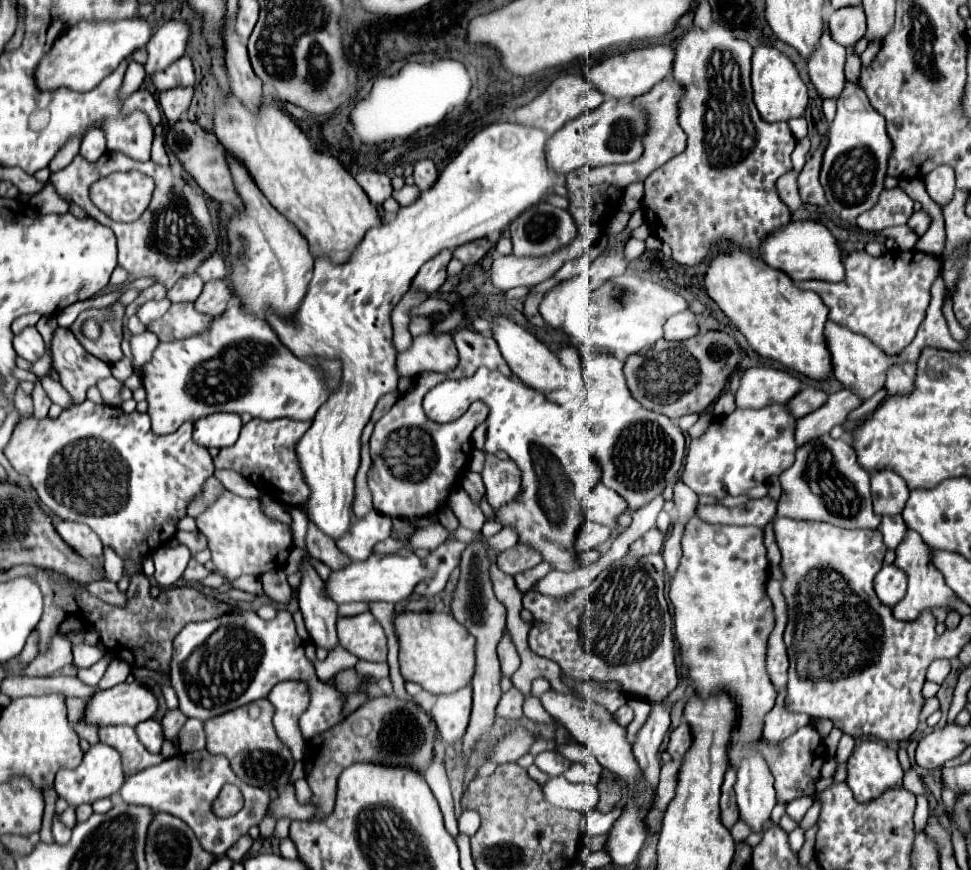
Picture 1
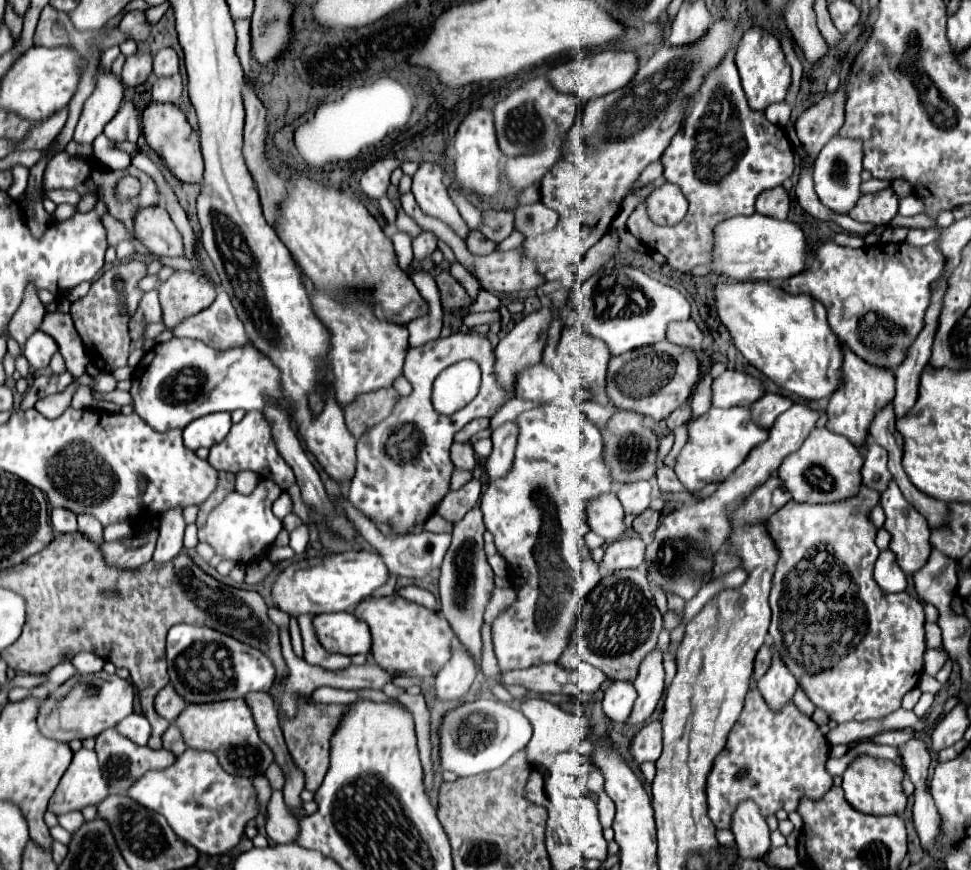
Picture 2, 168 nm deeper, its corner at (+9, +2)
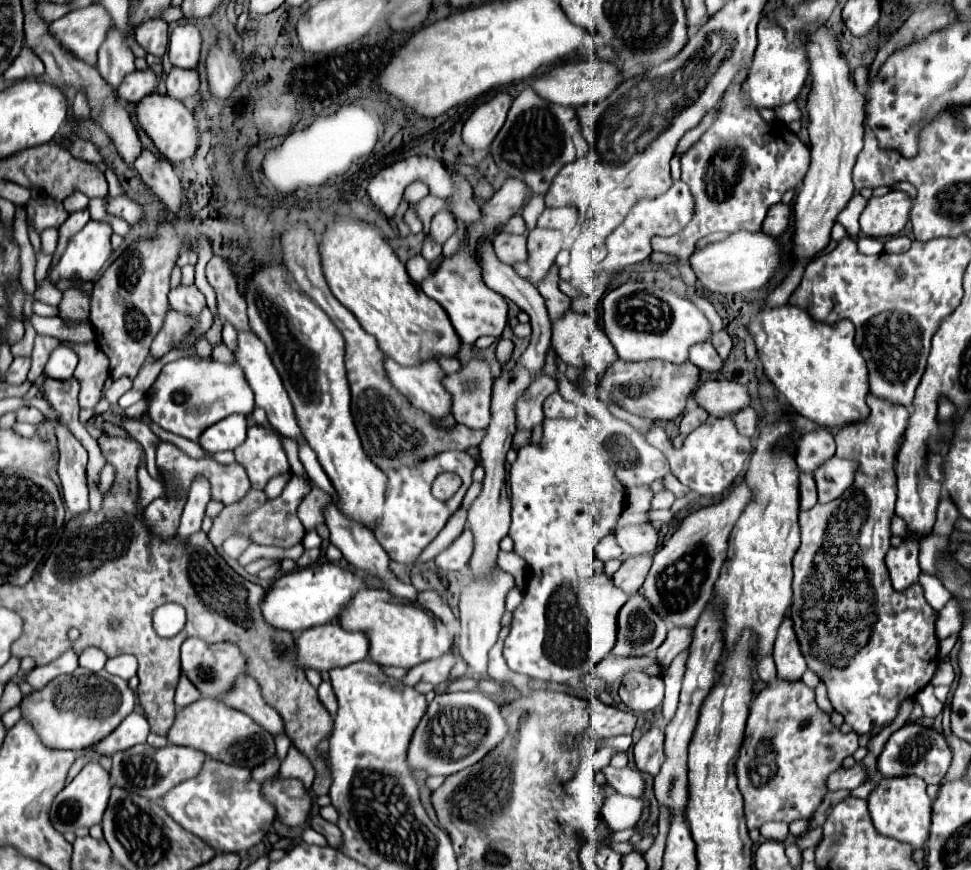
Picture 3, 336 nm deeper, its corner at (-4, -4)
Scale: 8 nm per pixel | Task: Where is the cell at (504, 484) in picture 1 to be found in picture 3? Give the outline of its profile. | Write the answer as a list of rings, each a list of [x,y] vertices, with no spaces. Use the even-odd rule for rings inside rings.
[[[542,374],[532,386],[528,386],[520,400],[516,400],[516,422],[520,428],[532,430],[540,420],[544,420],[542,404],[552,392],[558,392],[558,380],[548,374]]]

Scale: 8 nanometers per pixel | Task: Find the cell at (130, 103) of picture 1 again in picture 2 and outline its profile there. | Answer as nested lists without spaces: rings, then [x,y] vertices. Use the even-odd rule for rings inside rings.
[[[123,100],[121,108],[113,116],[113,120],[107,122],[105,134],[113,142],[125,142],[125,140],[137,142],[137,138],[141,136],[141,122],[139,120],[141,118],[139,118],[137,106],[133,102]]]

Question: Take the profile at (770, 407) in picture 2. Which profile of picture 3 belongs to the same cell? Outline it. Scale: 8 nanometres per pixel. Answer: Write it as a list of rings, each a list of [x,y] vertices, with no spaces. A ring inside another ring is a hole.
[[[748,406],[748,408],[742,408],[740,412],[736,412],[734,416],[730,416],[732,422],[736,424],[738,432],[742,436],[754,436],[756,434],[756,428],[758,428],[758,420],[756,420],[756,412]]]

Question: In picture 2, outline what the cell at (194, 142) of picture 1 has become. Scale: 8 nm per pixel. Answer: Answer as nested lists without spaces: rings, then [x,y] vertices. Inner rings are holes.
[[[151,102],[143,110],[143,136],[147,144],[159,154],[163,164],[171,170],[175,178],[187,184],[201,184],[203,182],[203,156],[199,150],[199,136],[187,122],[185,114],[173,104],[155,104]]]

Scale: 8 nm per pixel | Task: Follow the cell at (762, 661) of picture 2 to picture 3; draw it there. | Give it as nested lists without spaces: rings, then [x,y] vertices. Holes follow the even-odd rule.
[[[770,654],[762,656],[762,660],[758,662],[756,670],[758,670],[758,678],[764,680],[764,682],[774,682],[776,680],[776,664],[774,664]]]

